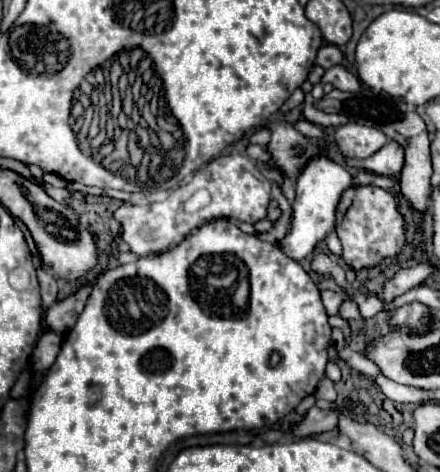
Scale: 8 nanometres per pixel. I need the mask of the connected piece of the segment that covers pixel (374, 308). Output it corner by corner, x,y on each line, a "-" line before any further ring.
352,295
354,299
356,299
356,303
358,303
358,307
360,307
360,313
362,313
362,317
366,317
366,319
370,319
370,317
374,317
380,309
382,309
382,303
378,301
378,297
366,297
366,295

